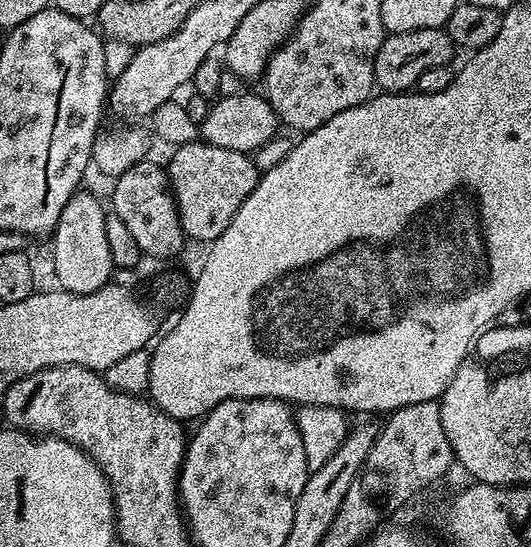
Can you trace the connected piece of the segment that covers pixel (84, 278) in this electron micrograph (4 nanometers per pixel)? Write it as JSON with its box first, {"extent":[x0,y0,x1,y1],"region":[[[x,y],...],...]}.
{"extent":[52,191,114,294],"region":[[[75,191],[69,198],[52,234],[52,264],[58,280],[57,285],[70,294],[98,291],[111,281],[110,274],[114,272],[108,238],[104,231],[106,208],[103,208],[92,193],[84,191]]]}

